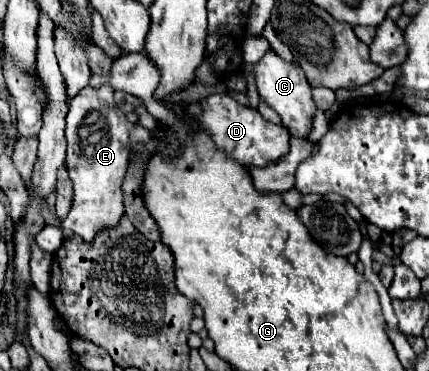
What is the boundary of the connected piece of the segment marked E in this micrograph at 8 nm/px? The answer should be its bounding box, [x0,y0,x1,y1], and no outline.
[63,86,131,242]

